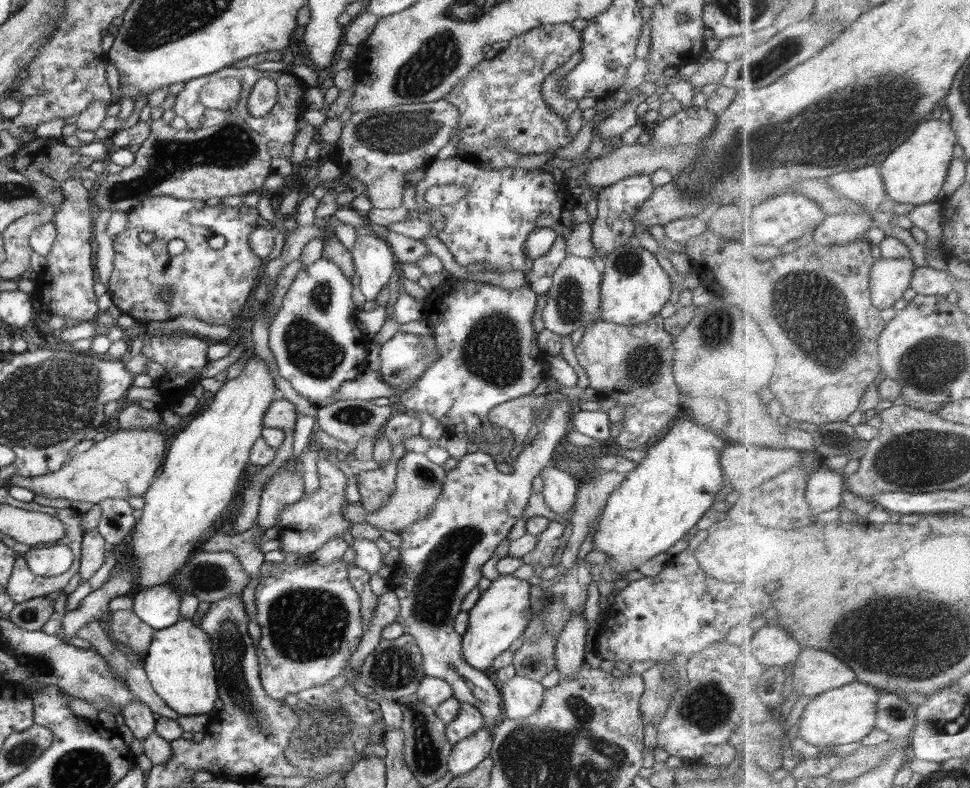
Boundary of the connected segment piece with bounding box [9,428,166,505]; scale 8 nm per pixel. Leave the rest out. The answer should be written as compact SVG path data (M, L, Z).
M132 429L116 431L80 454L72 456L60 470L44 476L11 476L9 486L29 489L49 499L68 499L99 505L107 499L142 497L155 480L156 470L162 466L166 454L164 429Z

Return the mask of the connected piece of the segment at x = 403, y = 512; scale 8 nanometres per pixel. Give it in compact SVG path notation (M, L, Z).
M406 451L398 460L395 490L389 496L386 506L373 514L368 513L365 522L382 531L388 531L390 538L395 539L403 532L403 528L429 516L429 510L441 494L446 471L442 466L430 461L424 453Z

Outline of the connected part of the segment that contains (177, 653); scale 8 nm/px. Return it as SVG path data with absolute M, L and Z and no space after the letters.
M180 619L170 628L155 630L142 667L156 694L179 715L211 714L219 697L212 642L193 620Z

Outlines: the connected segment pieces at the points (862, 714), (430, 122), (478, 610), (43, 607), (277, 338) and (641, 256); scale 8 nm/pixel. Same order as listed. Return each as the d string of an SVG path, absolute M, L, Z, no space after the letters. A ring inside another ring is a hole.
M860 680L829 690L813 698L806 706L799 734L818 748L839 747L863 741L877 729L882 689Z
M445 99L427 102L427 103L416 103L416 104L407 104L407 105L394 105L391 107L386 107L385 109L380 110L362 110L354 112L351 115L351 118L345 122L345 125L342 127L341 135L339 136L340 144L338 150L333 155L333 161L340 167L343 173L348 173L350 176L354 176L354 179L362 182L366 186L366 196L370 199L372 206L374 208L398 208L402 206L402 194L405 188L409 185L408 182L404 179L404 174L406 172L412 172L412 170L425 169L434 159L437 157L437 153L446 147L449 143L449 140L453 137L454 127L458 125L459 112L456 106L446 102Z
M510 574L491 580L488 589L482 591L478 602L468 613L468 629L462 636L462 657L470 666L484 671L493 666L494 658L510 648L510 645L526 631L532 618L530 611L529 580L520 580Z
M38 596L15 604L8 619L18 628L36 632L51 620L53 612L54 601L46 596Z
M320 258L298 271L268 328L268 347L274 353L278 374L314 406L334 398L341 384L356 380L366 366L372 340L358 328L352 289L351 279L339 266Z
M628 243L616 247L608 253L599 266L602 282L600 283L600 319L619 325L637 325L650 320L659 314L662 307L669 301L672 294L672 279L660 266L656 255L640 245L629 246Z

